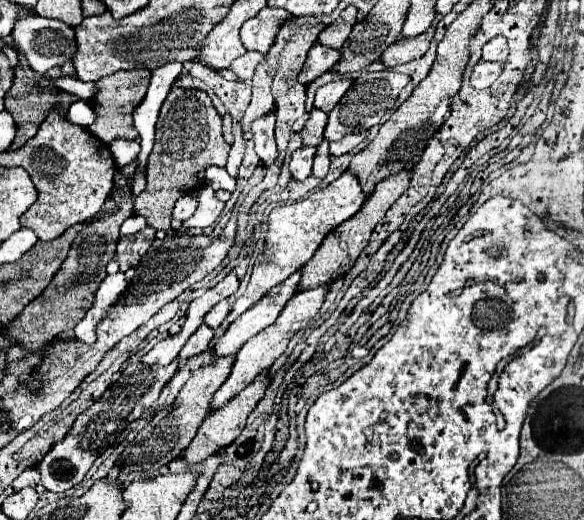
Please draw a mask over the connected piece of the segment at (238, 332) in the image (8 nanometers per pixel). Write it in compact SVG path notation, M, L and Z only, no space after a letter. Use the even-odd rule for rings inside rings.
M301 269L295 271L289 279L275 285L265 295L265 299L259 299L249 311L245 311L241 317L237 317L229 325L229 329L219 337L219 341L215 343L213 357L223 357L223 355L237 353L249 337L257 335L265 327L269 327L279 317L279 313L283 311L287 301L297 293L301 275L303 275Z

